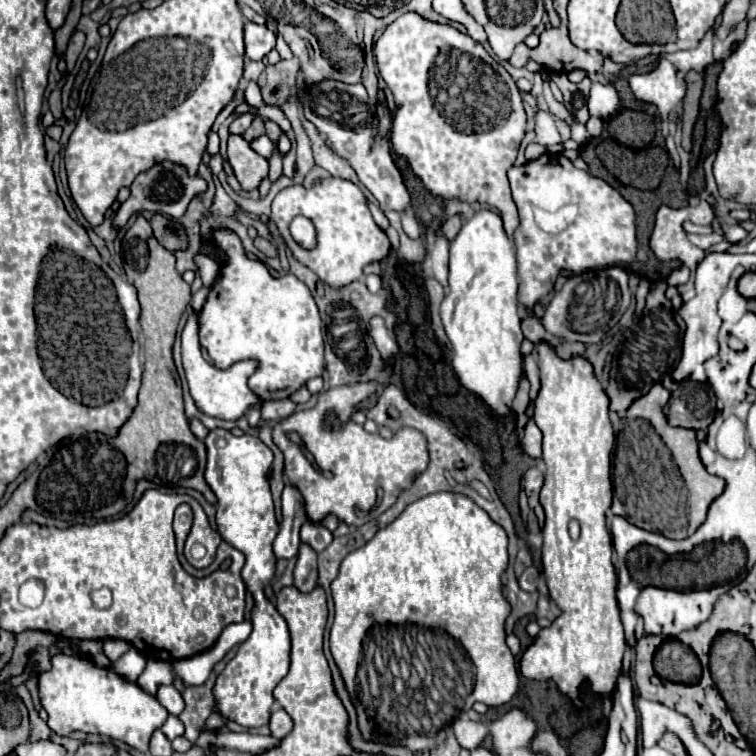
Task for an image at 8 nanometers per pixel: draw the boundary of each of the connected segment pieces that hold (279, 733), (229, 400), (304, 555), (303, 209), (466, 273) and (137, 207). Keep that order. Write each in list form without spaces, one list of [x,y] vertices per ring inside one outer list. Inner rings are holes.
[[[276,708],[272,712],[272,718],[270,718],[270,730],[272,730],[272,736],[276,738],[286,738],[294,728],[294,722],[292,718],[288,716],[288,712],[284,708]]]
[[[190,310],[188,322],[182,330],[182,364],[184,364],[186,380],[188,380],[188,386],[190,386],[190,394],[196,402],[196,406],[204,414],[214,416],[214,418],[222,418],[222,420],[238,420],[240,416],[244,416],[248,412],[250,406],[260,402],[260,398],[248,388],[248,378],[254,372],[254,362],[236,362],[228,370],[218,370],[216,366],[208,364],[200,354],[198,316],[200,316],[198,310]]]
[[[302,544],[298,550],[298,560],[294,568],[294,586],[300,592],[312,592],[318,582],[318,562],[316,562],[316,552]]]
[[[328,178],[320,180],[316,186],[306,190],[304,186],[290,186],[282,192],[272,202],[272,220],[278,226],[280,234],[284,236],[288,248],[292,254],[310,270],[318,274],[326,284],[334,288],[342,288],[344,284],[350,284],[362,276],[362,268],[374,260],[386,258],[390,252],[390,240],[388,236],[374,224],[368,208],[368,200],[364,192],[340,178]],[[294,216],[306,216],[312,220],[316,228],[316,246],[314,250],[302,248],[294,238],[290,236],[290,222]]]
[[[478,210],[450,242],[450,294],[444,298],[440,316],[446,326],[446,334],[454,350],[452,368],[464,388],[478,394],[488,408],[504,418],[512,414],[512,402],[516,398],[520,380],[524,378],[524,360],[520,344],[524,340],[520,330],[518,314],[518,276],[516,276],[516,258],[510,246],[510,240],[504,234],[502,218],[492,210]]]
[[[162,162],[158,166],[152,166],[150,170],[142,172],[130,186],[130,198],[118,208],[114,220],[112,220],[112,228],[114,230],[120,230],[128,218],[132,214],[140,214],[140,212],[158,212],[158,214],[164,214],[164,216],[172,216],[172,218],[180,218],[188,206],[188,202],[206,190],[206,182],[196,176],[196,178],[190,178],[186,174],[186,168],[184,166],[178,166],[178,164],[172,164],[172,162]]]

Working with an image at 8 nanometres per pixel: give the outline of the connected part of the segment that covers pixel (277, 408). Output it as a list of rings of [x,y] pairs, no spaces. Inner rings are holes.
[[[270,400],[268,404],[264,404],[262,406],[262,422],[266,422],[266,420],[278,420],[278,418],[286,418],[286,416],[290,416],[292,412],[294,412],[294,408],[296,408],[296,404],[292,402],[292,400]]]

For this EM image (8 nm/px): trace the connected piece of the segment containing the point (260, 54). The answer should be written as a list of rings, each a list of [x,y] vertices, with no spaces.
[[[246,22],[244,24],[244,44],[246,44],[246,56],[250,60],[262,60],[274,48],[276,36],[266,26]]]

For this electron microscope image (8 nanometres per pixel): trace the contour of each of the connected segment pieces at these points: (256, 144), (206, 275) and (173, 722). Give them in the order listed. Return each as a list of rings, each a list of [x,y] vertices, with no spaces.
[[[260,136],[260,138],[252,140],[252,142],[250,142],[250,146],[252,146],[252,150],[254,150],[254,152],[258,152],[260,156],[264,156],[266,160],[270,160],[270,158],[272,158],[274,148],[276,148],[276,144],[274,144],[268,136]]]
[[[198,252],[198,254],[194,256],[194,264],[196,264],[196,268],[198,268],[198,274],[200,274],[204,286],[210,286],[210,284],[214,282],[214,278],[218,276],[218,270],[220,270],[218,262],[212,260],[208,254]]]
[[[170,714],[168,720],[164,722],[164,726],[162,726],[160,730],[162,730],[170,740],[174,740],[176,736],[182,736],[182,734],[184,734],[184,724],[180,722],[178,716],[172,716],[172,714]]]

